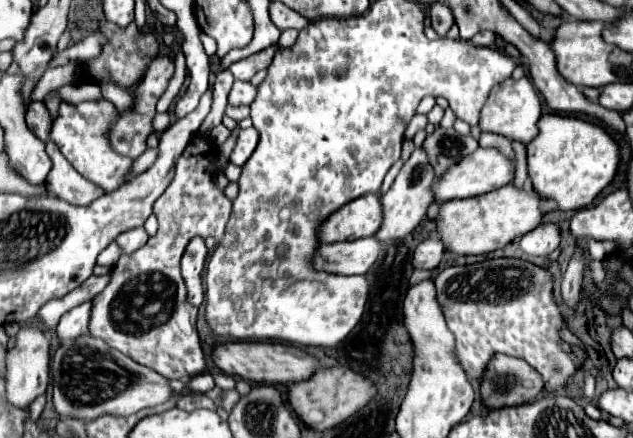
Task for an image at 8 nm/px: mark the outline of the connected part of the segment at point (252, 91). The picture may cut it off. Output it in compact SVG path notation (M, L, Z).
M234 81L232 91L228 95L228 105L232 105L232 107L248 105L254 101L254 95L256 95L256 87L252 87L246 81Z

